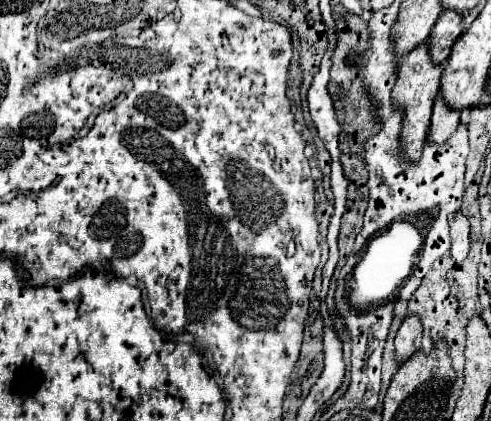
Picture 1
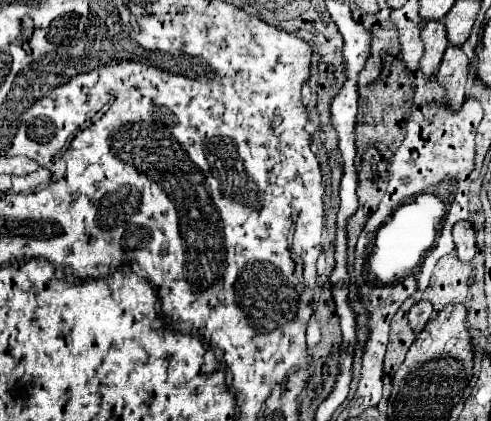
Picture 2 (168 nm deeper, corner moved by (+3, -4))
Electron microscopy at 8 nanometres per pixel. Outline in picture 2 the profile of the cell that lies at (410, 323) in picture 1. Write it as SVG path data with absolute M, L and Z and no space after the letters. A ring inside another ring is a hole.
M418 301L418 303L412 305L412 309L406 315L408 317L408 325L412 327L414 333L420 333L426 327L430 315L432 315L432 305L428 301Z

